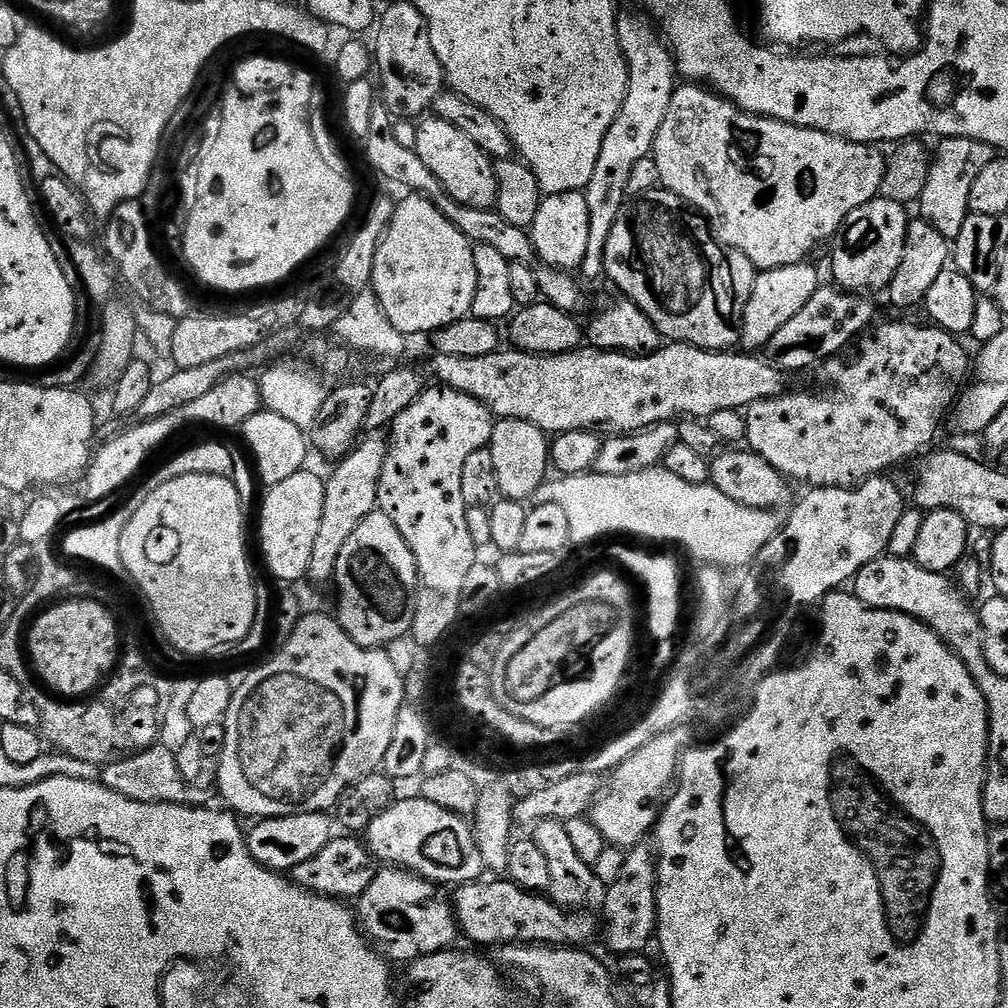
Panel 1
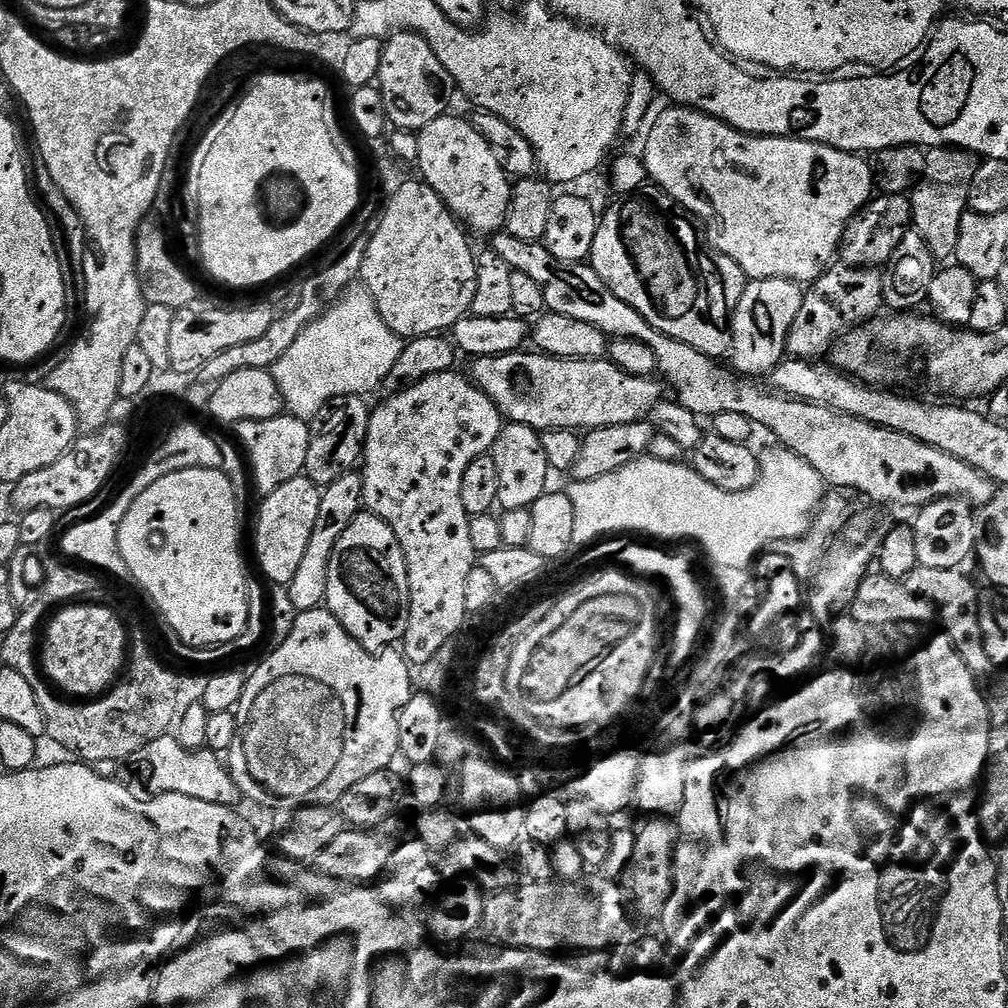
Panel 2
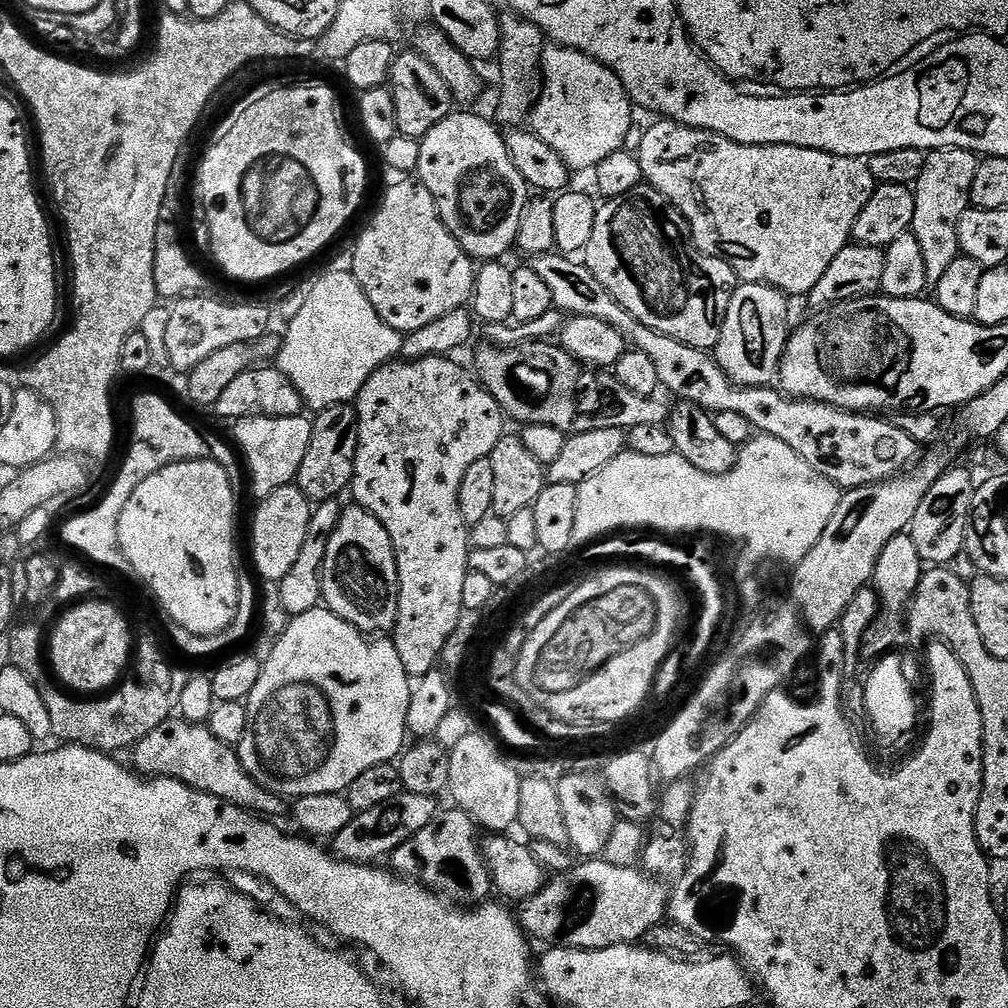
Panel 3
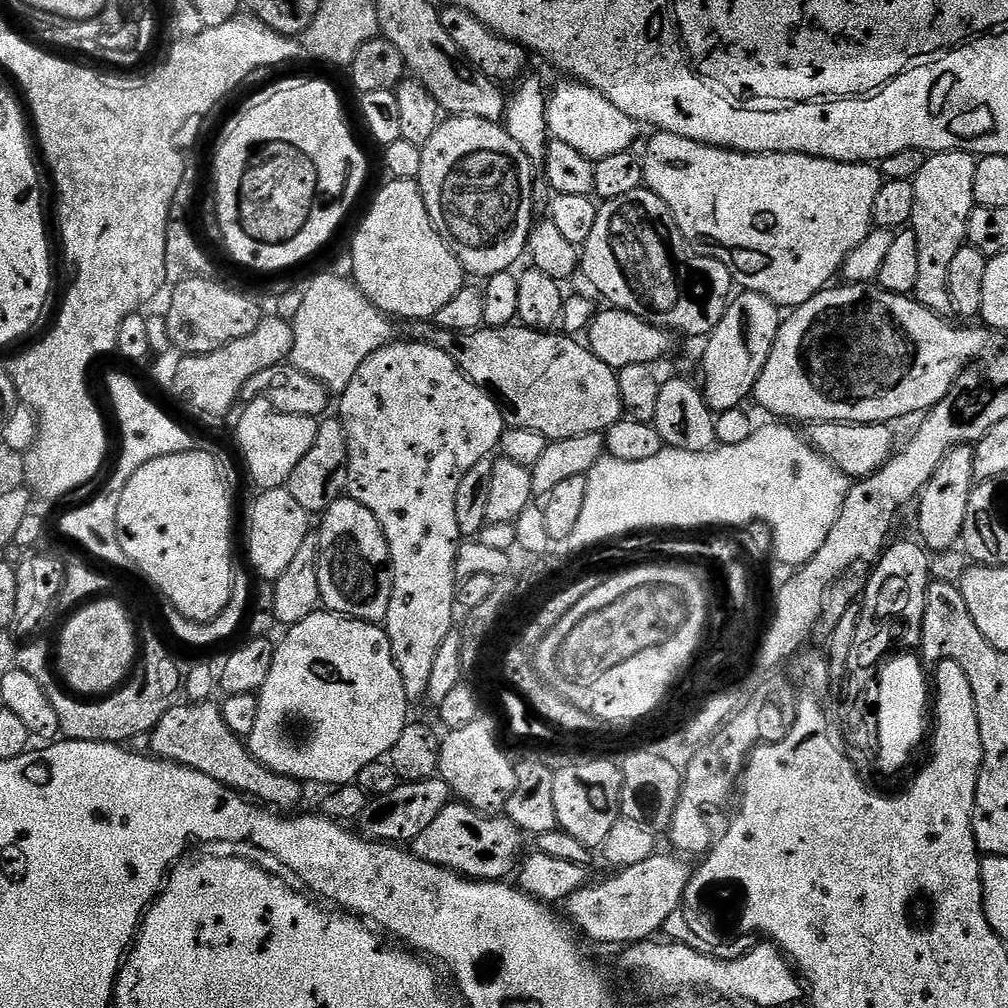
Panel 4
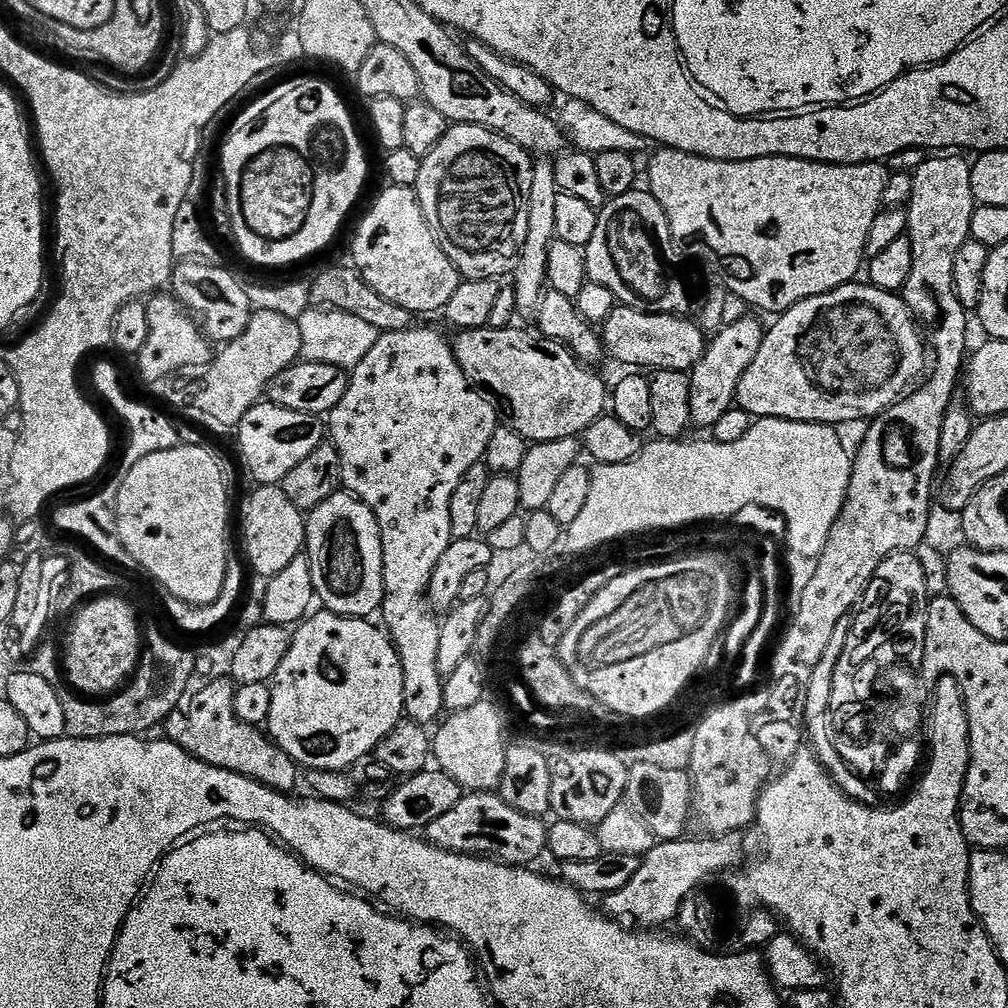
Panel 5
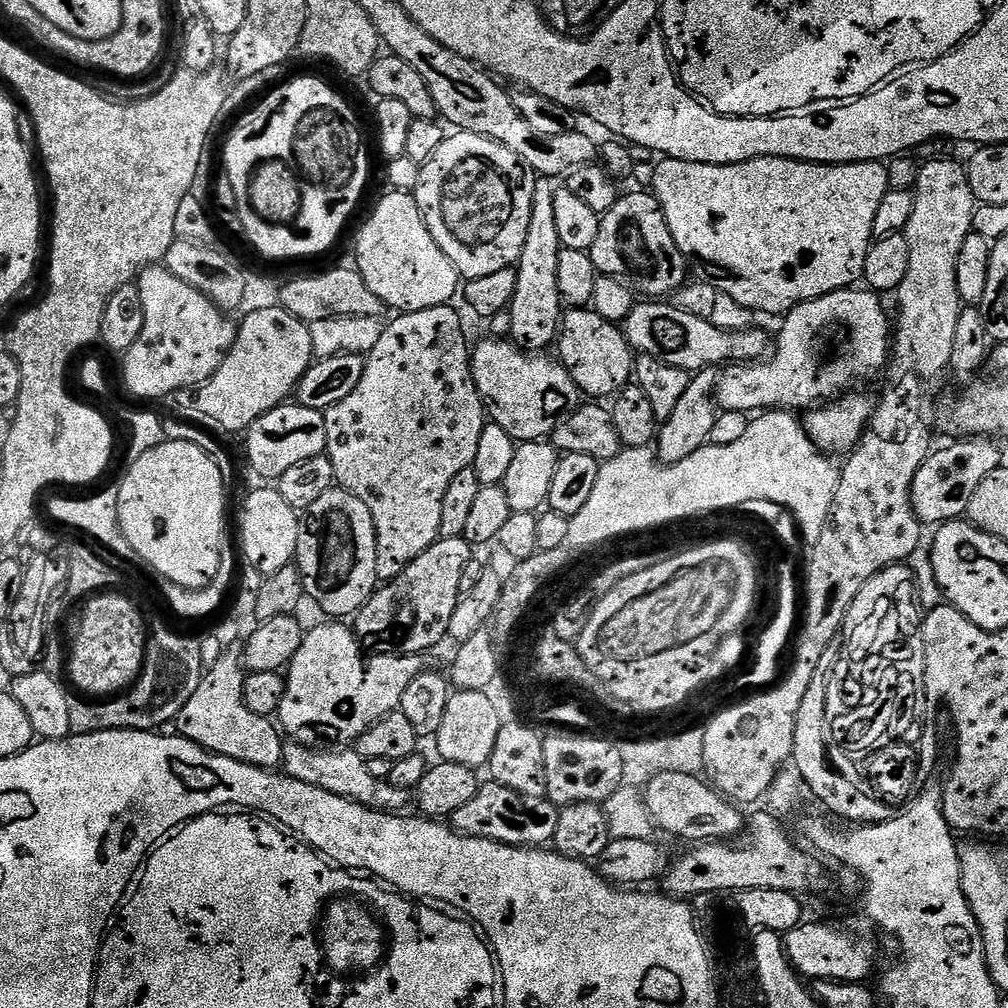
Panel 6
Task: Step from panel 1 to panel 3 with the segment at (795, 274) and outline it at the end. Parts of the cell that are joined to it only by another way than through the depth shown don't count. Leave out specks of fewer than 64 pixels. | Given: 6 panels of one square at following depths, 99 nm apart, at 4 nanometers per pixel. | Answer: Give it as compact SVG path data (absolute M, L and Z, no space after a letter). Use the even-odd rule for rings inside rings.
M744 282L733 291L714 359L725 374L743 388L767 388L777 379L780 359L788 345L789 297L766 282Z

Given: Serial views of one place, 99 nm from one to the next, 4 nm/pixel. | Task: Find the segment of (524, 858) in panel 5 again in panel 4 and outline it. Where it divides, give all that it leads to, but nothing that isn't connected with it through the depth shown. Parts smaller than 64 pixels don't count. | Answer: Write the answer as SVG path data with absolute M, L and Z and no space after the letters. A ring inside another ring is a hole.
M453 802L418 834L418 838L410 841L412 855L420 860L446 868L449 872L459 872L470 880L503 881L508 875L515 873L521 859L520 839L522 833L514 822L510 822L503 814L485 814L469 808L467 804Z

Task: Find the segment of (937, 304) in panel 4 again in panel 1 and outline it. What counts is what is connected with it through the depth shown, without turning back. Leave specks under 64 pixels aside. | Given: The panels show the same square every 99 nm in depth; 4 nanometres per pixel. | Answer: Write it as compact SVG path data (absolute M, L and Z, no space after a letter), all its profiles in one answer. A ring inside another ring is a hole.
M949 136L941 139L937 148L934 148L934 155L931 157L929 166L929 177L926 178L926 186L918 201L920 207L919 215L929 224L938 230L950 242L955 241L956 235L962 230L962 222L970 214L968 203L970 202L970 190L982 174L982 169L990 166L994 158L994 150L989 144L980 140L971 140L961 136Z

